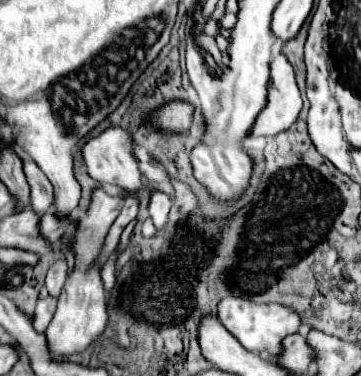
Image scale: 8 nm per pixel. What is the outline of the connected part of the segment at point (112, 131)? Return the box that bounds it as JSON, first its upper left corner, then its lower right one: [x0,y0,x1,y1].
[81,127,143,191]

